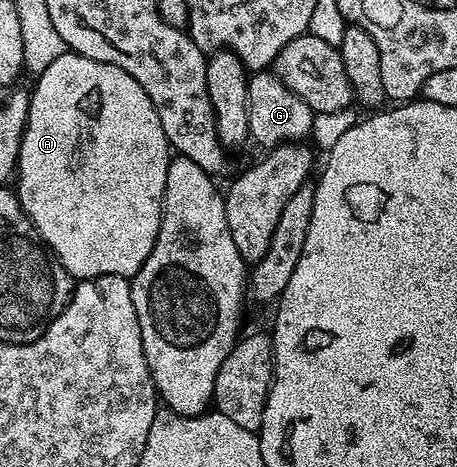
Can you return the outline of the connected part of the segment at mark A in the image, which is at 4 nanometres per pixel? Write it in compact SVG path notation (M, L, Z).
M66 53L57 57L44 72L34 80L35 92L32 90L27 105L27 123L23 126L23 140L19 146L17 164L17 194L19 204L37 229L39 238L49 248L52 255L67 274L76 280L99 279L103 275L121 275L134 277L141 265L145 265L145 257L153 253L153 245L157 241L157 233L163 216L163 194L165 193L165 177L169 173L169 165L173 158L171 142L165 137L165 129L161 129L161 117L157 117L157 109L153 109L153 101L149 101L149 93L125 73L125 69L117 69L117 65L98 63L84 55Z

